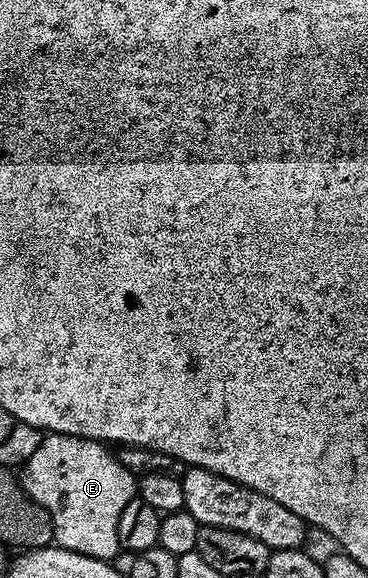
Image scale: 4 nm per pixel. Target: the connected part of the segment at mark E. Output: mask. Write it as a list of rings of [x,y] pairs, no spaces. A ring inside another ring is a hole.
[[[50,433],[42,436],[39,451],[23,466],[25,489],[53,516],[56,544],[100,561],[109,561],[121,549],[119,515],[138,492],[138,478],[105,449],[100,441]]]

